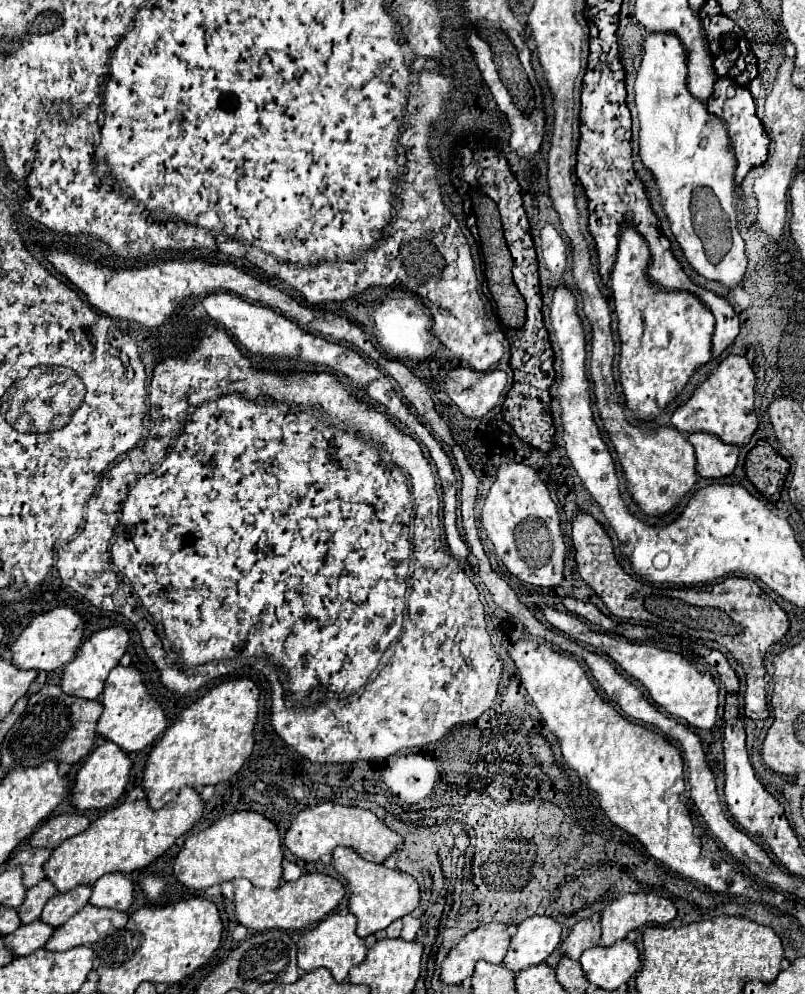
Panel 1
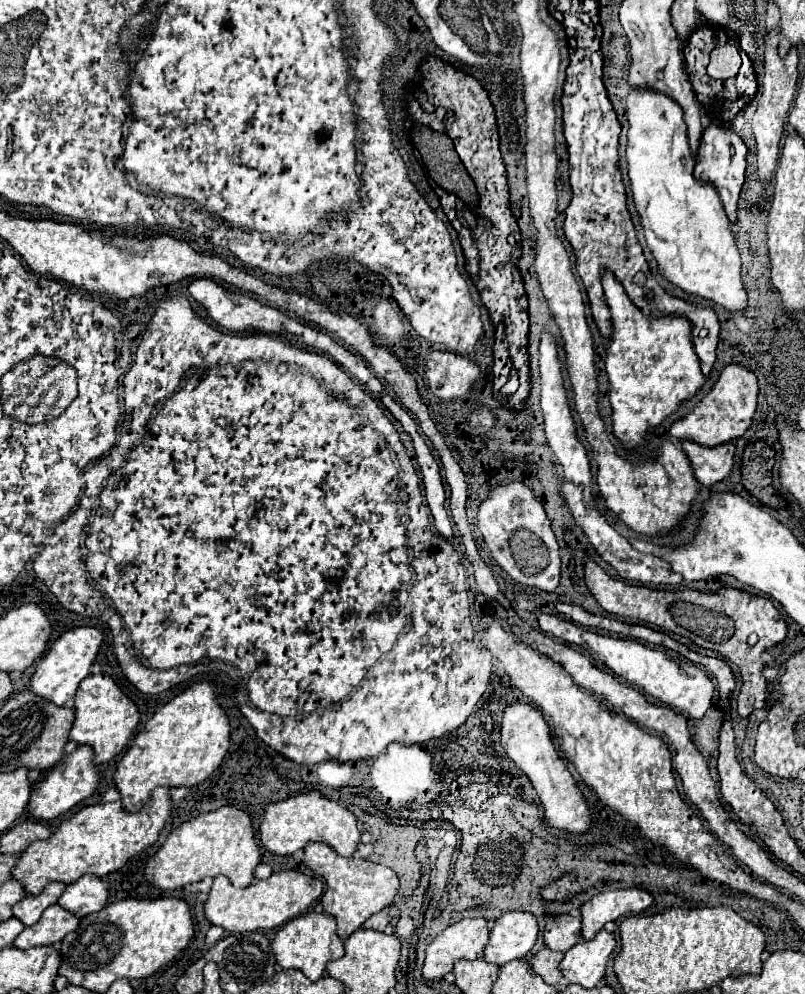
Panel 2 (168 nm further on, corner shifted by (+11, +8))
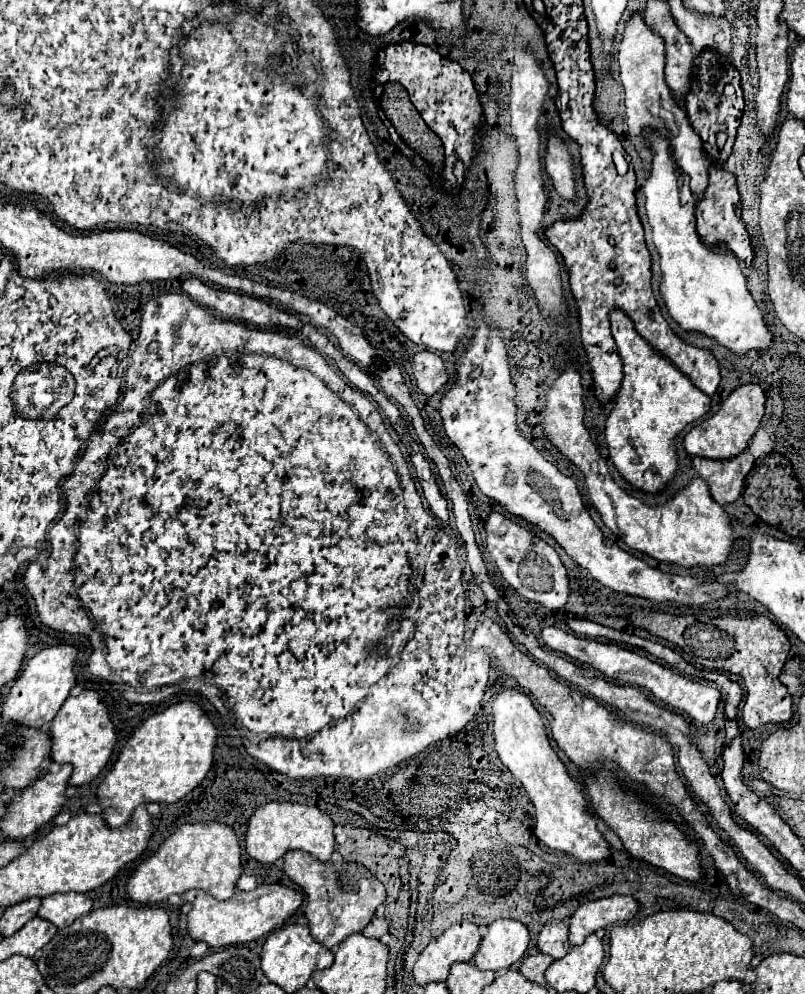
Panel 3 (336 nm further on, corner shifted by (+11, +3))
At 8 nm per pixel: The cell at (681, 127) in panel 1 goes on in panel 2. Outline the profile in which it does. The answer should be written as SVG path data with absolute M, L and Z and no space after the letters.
M633 90L627 96L627 118L629 118L629 144L627 162L629 178L633 188L635 210L641 216L643 234L651 256L657 262L659 272L683 292L711 300L723 306L731 316L747 310L747 292L741 282L741 260L731 232L731 224L721 208L721 198L711 184L699 182L693 176L695 160L687 144L683 110L669 96L649 90Z

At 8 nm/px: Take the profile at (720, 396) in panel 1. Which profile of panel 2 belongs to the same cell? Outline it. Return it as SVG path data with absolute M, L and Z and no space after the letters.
M731 364L727 368L723 368L717 384L713 386L713 390L709 392L709 396L705 396L699 406L685 416L683 420L677 420L673 424L673 428L669 430L669 434L677 440L691 440L697 442L701 446L713 448L719 444L727 444L739 436L743 436L747 432L747 428L753 422L753 414L757 408L757 378L751 370L741 368L737 364Z

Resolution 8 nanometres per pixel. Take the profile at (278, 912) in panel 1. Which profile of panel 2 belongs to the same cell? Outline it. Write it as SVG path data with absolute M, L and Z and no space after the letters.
M287 870L271 874L267 880L255 880L247 888L235 888L225 876L217 876L209 890L209 898L205 902L205 918L213 926L221 926L225 932L241 934L241 932L257 932L257 930L273 930L307 910L323 892L323 882L311 876L301 874L299 870Z

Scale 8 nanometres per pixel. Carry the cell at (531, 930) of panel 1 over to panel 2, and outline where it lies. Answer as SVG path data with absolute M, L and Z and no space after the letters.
M505 912L495 920L489 942L483 950L483 960L503 966L511 960L523 958L537 940L537 920L529 912Z

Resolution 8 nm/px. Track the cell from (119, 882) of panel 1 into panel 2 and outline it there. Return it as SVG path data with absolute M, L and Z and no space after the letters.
M81 876L81 880L65 888L57 904L75 916L87 916L99 912L107 904L107 896L107 882L97 876Z

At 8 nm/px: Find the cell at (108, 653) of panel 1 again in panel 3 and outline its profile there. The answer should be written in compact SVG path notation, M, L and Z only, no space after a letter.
M53 645L31 657L27 665L21 669L17 681L13 683L9 697L1 707L1 717L5 721L17 721L23 725L47 727L61 709L61 705L65 703L65 699L69 697L71 689L77 685L77 675L75 675L77 657L79 657L79 647L75 645Z

